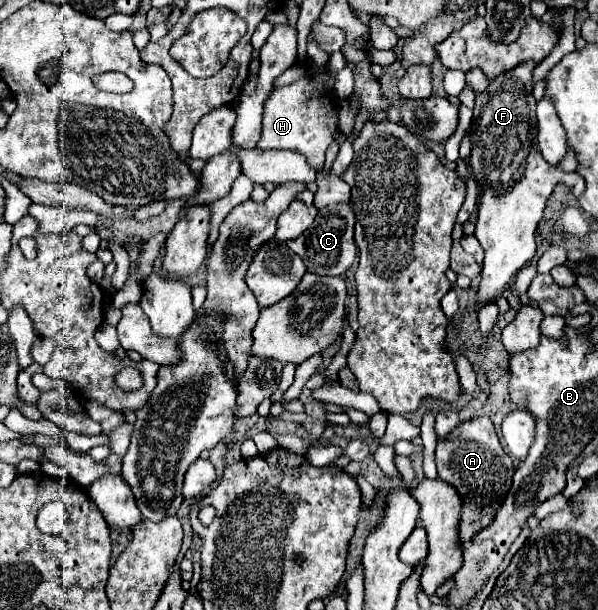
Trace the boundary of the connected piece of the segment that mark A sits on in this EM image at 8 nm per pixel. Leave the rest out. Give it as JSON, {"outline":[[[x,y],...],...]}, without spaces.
{"outline":[[[474,417],[470,421],[460,423],[446,439],[438,439],[436,467],[438,477],[454,485],[462,495],[464,507],[460,523],[460,541],[468,541],[470,537],[474,537],[474,533],[478,533],[492,521],[498,505],[504,501],[514,475],[512,459],[502,449],[492,421],[488,417]]]}

